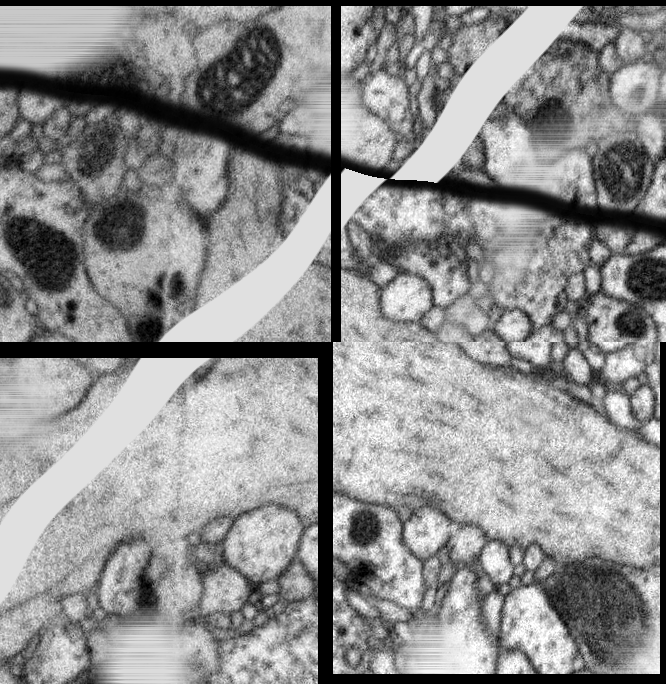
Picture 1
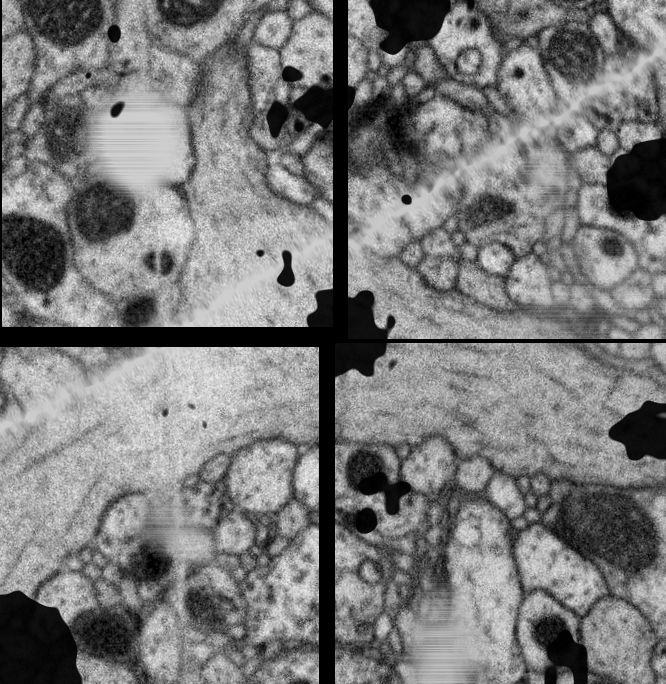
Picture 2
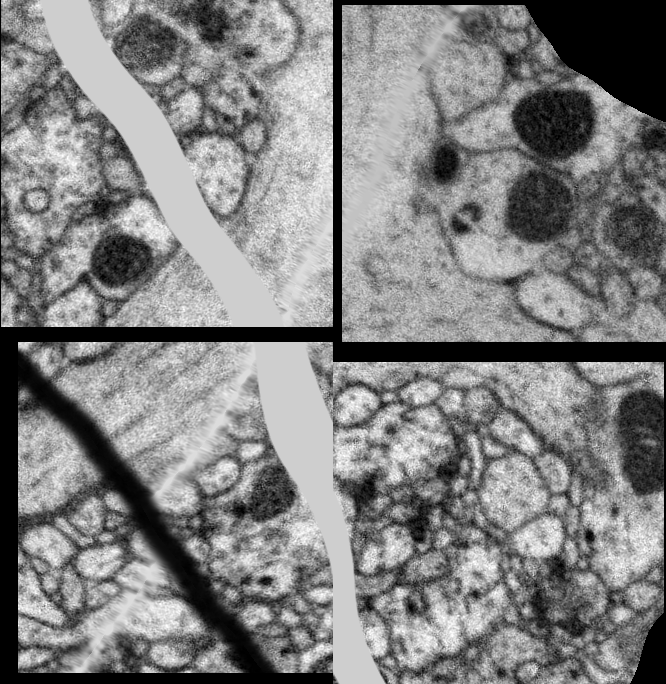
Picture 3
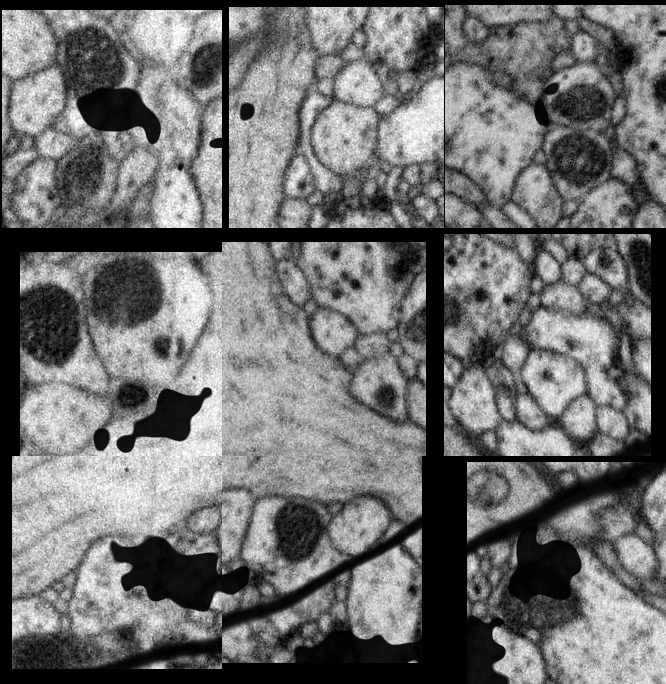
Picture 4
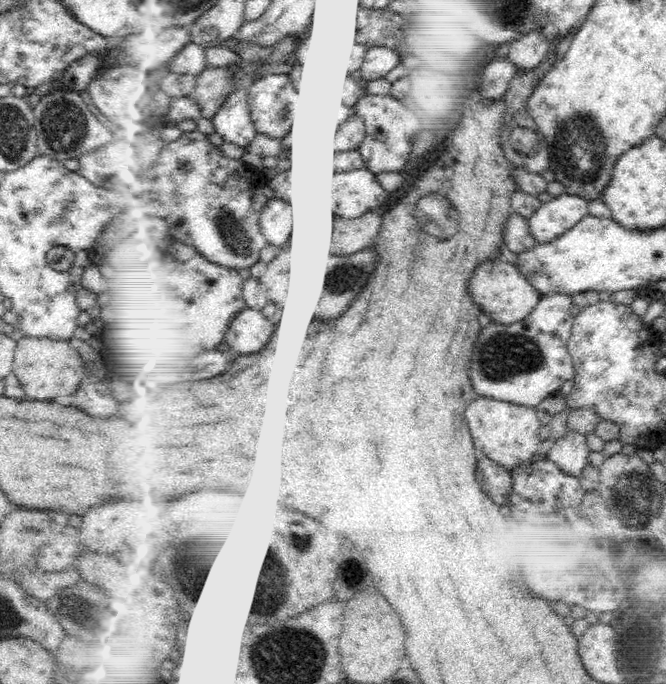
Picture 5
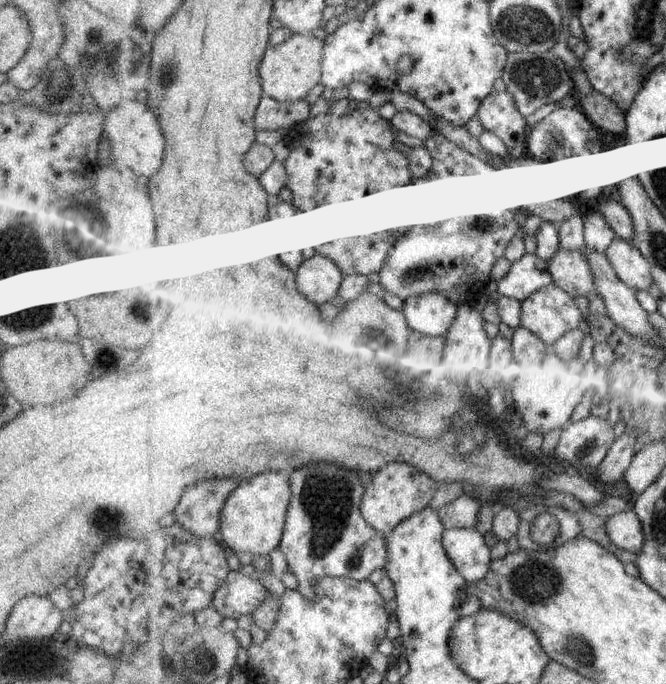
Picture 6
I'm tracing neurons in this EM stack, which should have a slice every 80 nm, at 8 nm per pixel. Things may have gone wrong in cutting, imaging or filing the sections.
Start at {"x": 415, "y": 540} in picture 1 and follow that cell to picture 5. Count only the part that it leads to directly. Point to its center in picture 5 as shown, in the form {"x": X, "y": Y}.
{"x": 497, "y": 283}

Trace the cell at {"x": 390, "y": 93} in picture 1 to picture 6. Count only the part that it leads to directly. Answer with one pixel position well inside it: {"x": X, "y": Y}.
{"x": 299, "y": 3}

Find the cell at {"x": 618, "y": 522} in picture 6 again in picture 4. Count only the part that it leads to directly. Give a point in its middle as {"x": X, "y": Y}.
{"x": 641, "y": 559}

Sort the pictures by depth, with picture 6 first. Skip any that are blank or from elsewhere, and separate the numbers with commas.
6, 5, 4, 3, 2, 1

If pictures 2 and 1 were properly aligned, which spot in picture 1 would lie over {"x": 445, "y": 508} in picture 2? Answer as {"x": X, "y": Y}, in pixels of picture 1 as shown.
{"x": 440, "y": 571}

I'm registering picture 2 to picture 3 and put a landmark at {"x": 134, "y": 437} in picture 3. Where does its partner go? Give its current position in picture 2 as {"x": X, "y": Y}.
{"x": 475, "y": 351}

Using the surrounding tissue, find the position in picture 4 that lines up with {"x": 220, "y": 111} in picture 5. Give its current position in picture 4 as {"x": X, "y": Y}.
{"x": 549, "y": 314}

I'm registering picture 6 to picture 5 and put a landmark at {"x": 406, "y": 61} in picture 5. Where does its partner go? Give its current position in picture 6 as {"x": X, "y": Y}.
{"x": 623, "y": 407}

